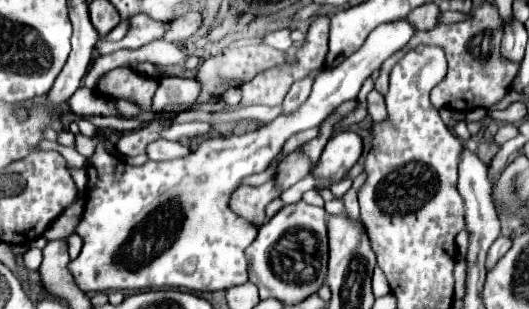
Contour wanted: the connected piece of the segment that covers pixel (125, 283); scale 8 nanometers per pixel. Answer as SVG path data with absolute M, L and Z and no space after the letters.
M400 19L400 21L396 21L396 23L388 23L388 25L380 25L380 27L376 27L376 29L368 35L366 43L364 43L354 55L346 57L340 65L336 65L336 67L332 67L332 69L322 69L322 71L320 71L320 75L318 75L316 81L314 81L314 87L312 87L310 97L300 105L300 109L296 109L296 111L292 111L292 113L288 113L288 115L280 115L280 117L276 117L272 123L268 123L268 125L264 125L264 127L260 127L260 129L256 129L256 131L250 131L250 133L206 139L206 141L202 141L202 143L198 145L198 149L194 149L194 151L188 153L186 157L172 159L172 161L160 161L160 163L156 163L156 161L146 161L146 163L140 165L140 167L132 167L132 165L128 165L128 163L116 159L114 155L106 153L106 151L102 149L102 145L100 145L98 151L94 153L94 157L88 159L88 167L86 167L86 173L88 173L88 189L86 189L86 199L84 199L84 213L82 213L80 225L76 227L76 233L82 235L82 239L84 239L84 247L82 247L80 255L78 255L74 261L68 263L68 271L72 273L74 283L76 283L84 293L96 293L96 291L104 291L104 293L106 293L106 291L112 291L112 289L142 291L142 289L146 289L146 287L148 287L148 289L154 289L154 287L156 287L156 289L162 289L162 287L164 287L164 289L178 287L178 289L202 291L202 293L204 293L204 291L230 289L230 287L234 287L234 285L242 285L242 283L246 283L246 281L248 281L248 259L246 259L244 251L246 251L246 247L256 239L256 235L258 235L258 227L252 225L248 219L240 217L238 213L234 213L234 211L230 209L230 197L232 197L232 193L236 191L236 187L238 187L248 175L252 175L252 173L260 173L260 171L268 169L270 163L274 161L274 157L282 151L284 143L286 143L292 135L296 135L296 133L300 133L300 131L306 131L306 129L312 129L312 127L318 127L318 125L320 125L328 115L332 115L342 103L346 103L346 101L354 101L354 99L358 97L358 93L360 93L362 83L370 77L370 73L372 73L376 67L380 67L382 61L384 61L386 57L390 57L394 51L398 51L400 47L404 47L404 45L408 43L408 39L412 37L412 33L414 33L414 27L412 27L408 21L404 21L404 19Z

